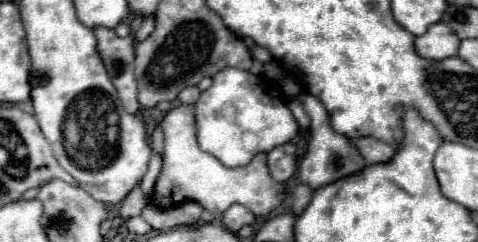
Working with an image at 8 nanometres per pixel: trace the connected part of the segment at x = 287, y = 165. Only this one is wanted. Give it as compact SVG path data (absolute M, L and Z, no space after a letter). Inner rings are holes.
M287 143L287 145L279 145L275 147L269 155L267 155L267 167L271 177L277 183L285 183L293 173L295 173L295 145Z

